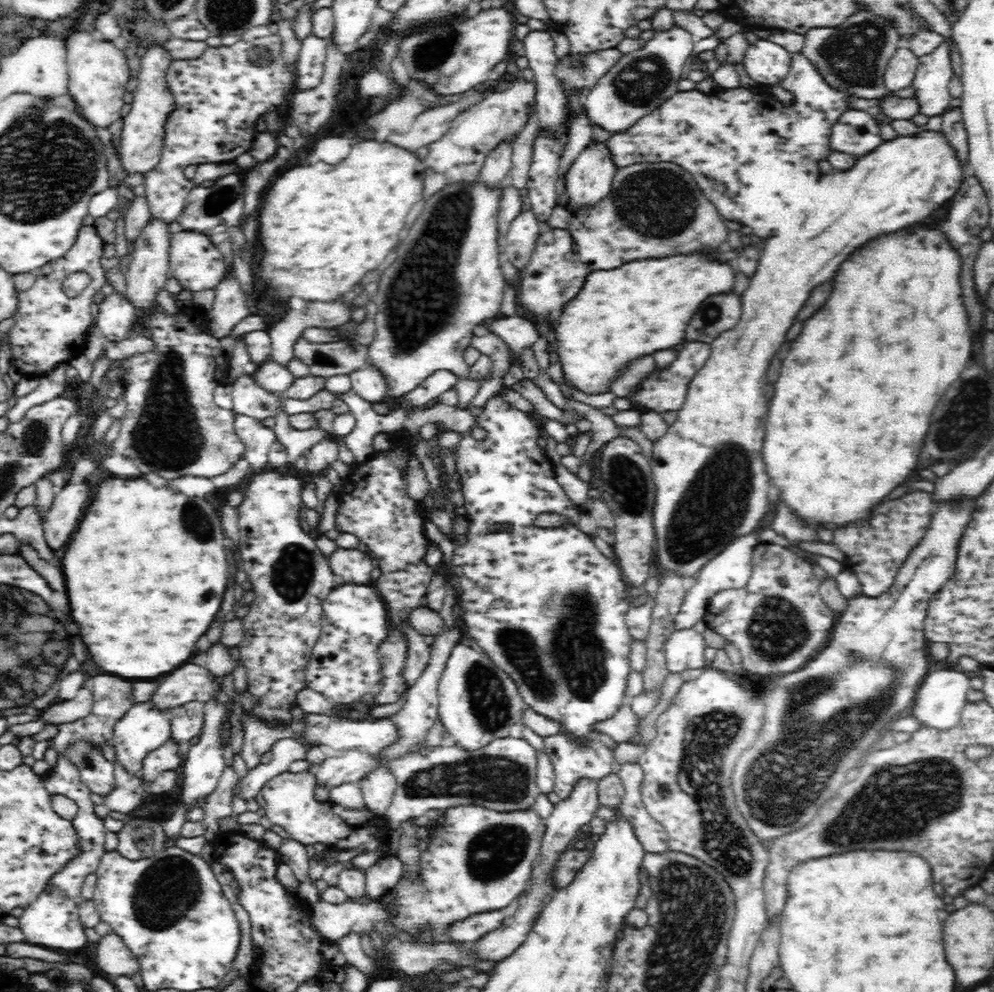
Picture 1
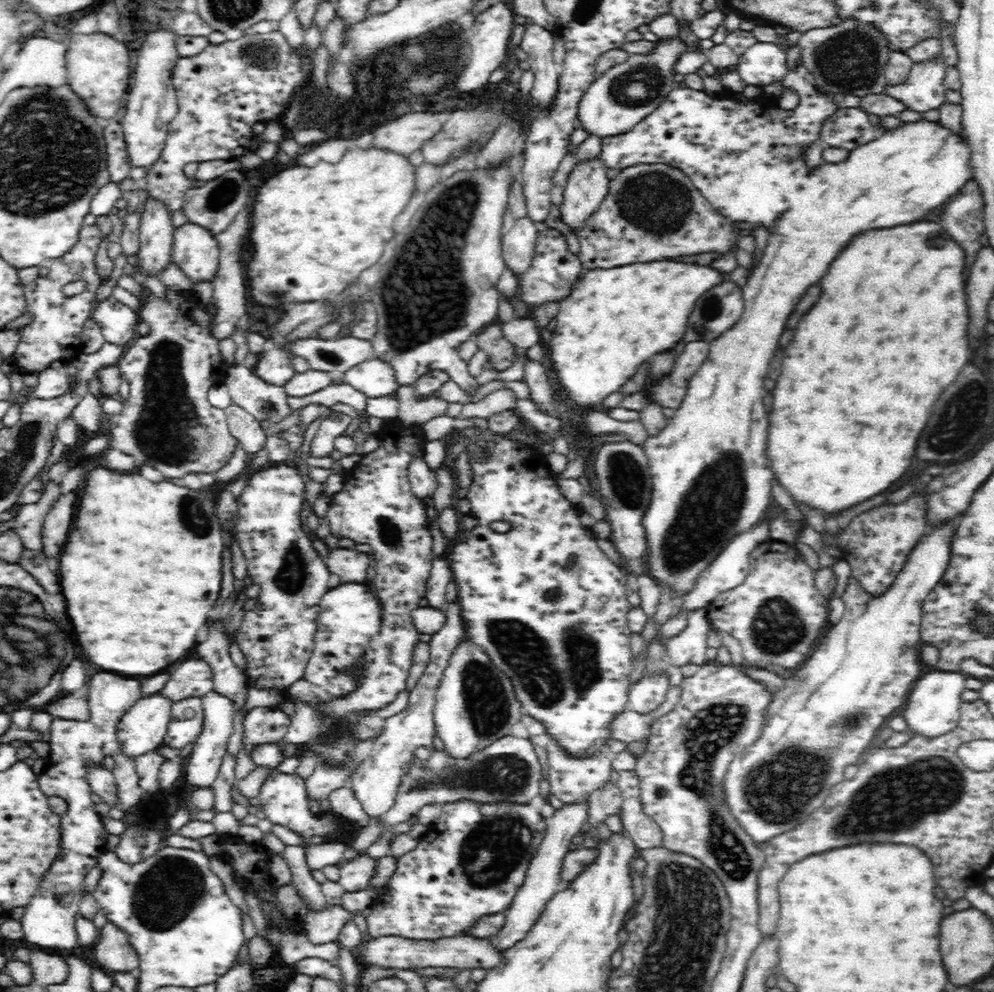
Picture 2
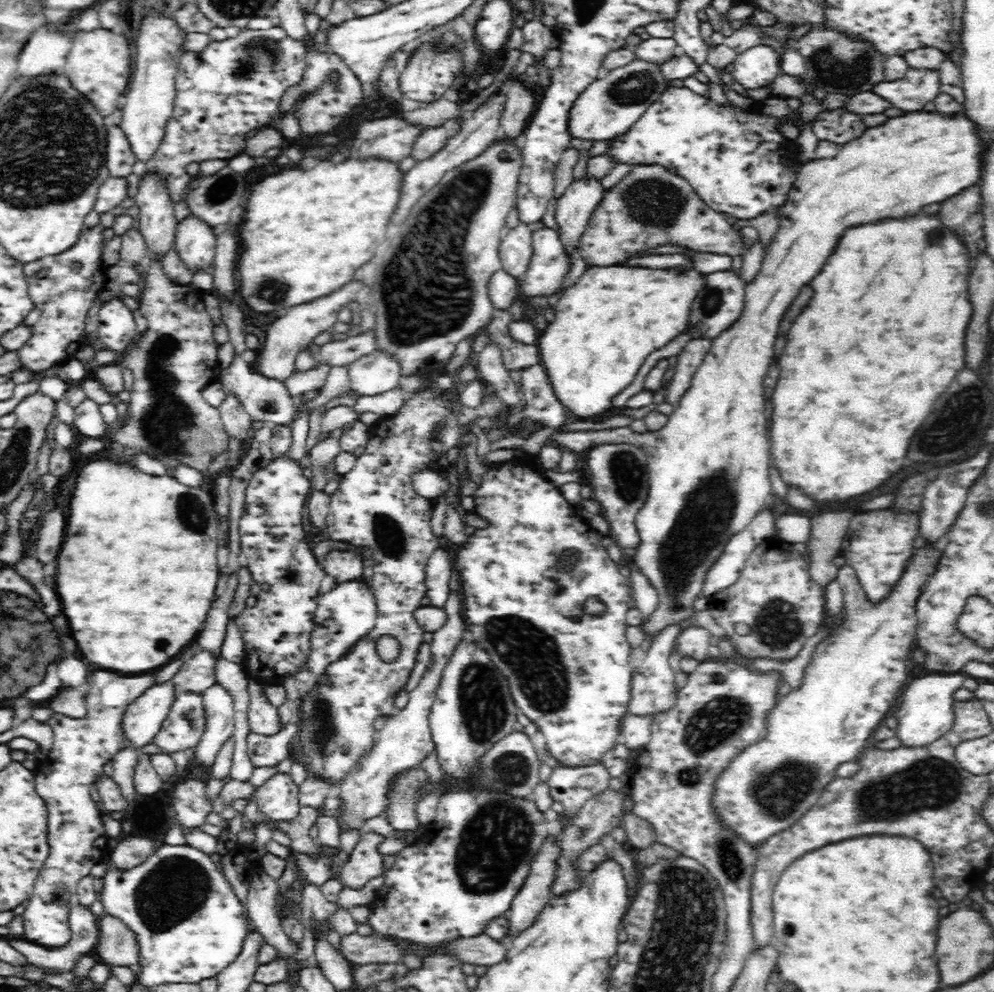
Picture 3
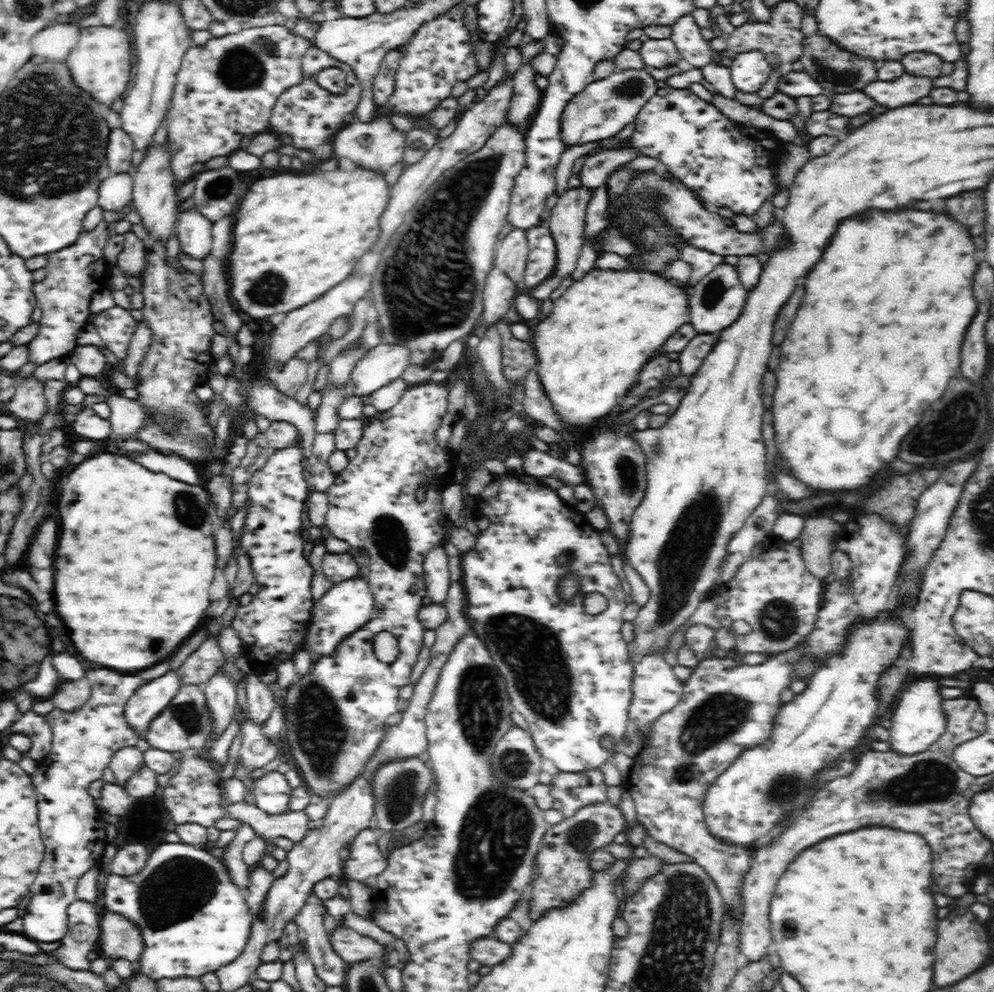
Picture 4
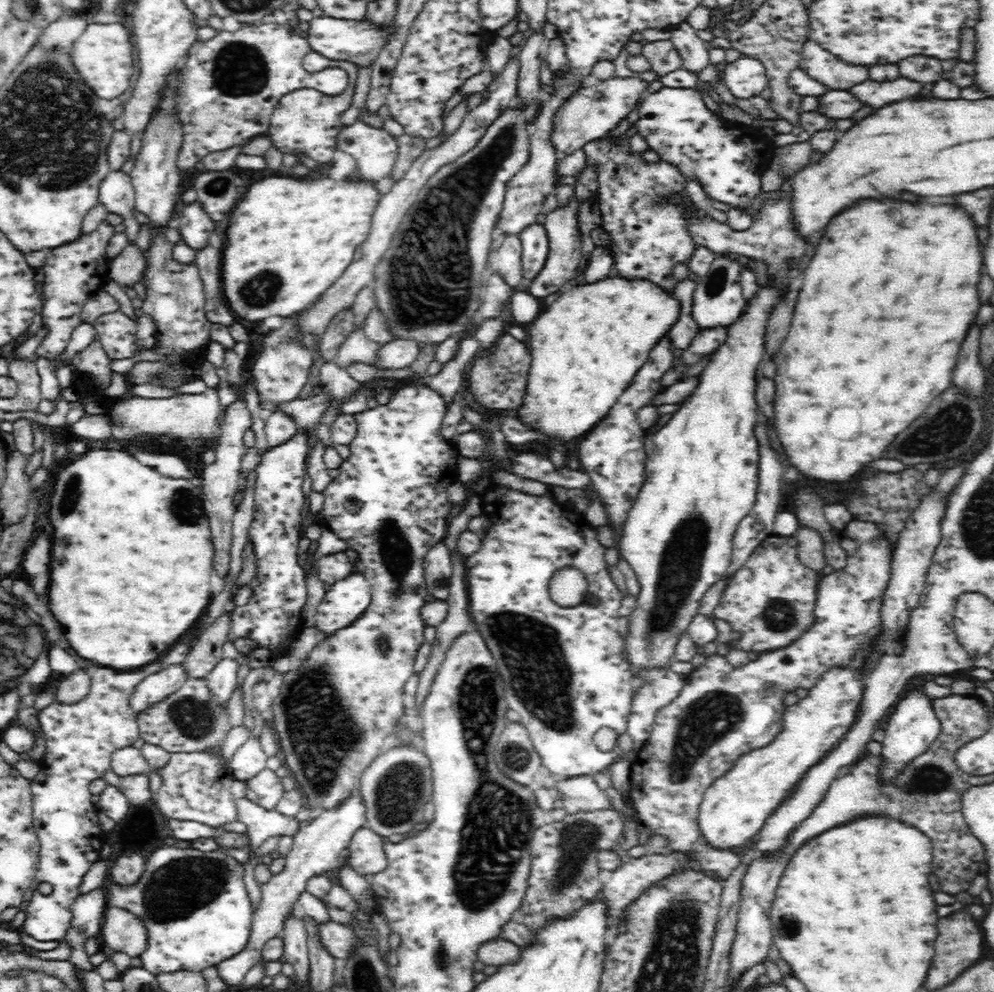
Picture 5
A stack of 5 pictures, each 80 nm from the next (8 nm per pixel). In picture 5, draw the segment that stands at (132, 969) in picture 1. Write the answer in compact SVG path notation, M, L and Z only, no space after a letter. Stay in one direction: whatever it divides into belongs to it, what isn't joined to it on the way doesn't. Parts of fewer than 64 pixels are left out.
M109 907L103 914L102 942L115 953L138 958L147 948L144 922L120 908Z

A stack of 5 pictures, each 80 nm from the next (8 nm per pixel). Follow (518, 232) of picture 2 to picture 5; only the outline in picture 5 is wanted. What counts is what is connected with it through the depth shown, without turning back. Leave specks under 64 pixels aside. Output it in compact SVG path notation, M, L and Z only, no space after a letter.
M520 233L506 234L500 247L494 252L494 261L496 270L504 277L504 281L508 283L515 291L527 293L530 289L530 281L524 278L522 270L522 239Z

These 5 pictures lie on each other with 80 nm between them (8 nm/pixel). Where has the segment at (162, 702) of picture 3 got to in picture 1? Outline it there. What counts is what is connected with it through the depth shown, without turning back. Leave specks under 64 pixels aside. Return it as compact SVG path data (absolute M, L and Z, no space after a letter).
M140 702L132 708L114 726L112 745L115 750L115 764L122 764L126 773L142 779L144 773L144 758L171 737L171 723L164 717L163 711L154 711L151 702Z

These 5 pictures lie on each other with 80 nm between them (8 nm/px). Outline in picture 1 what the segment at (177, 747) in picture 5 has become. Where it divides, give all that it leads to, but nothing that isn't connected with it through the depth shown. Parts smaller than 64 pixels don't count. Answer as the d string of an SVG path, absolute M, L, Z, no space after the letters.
M188 702L172 712L171 731L174 739L183 742L201 734L204 725L204 706L202 702Z

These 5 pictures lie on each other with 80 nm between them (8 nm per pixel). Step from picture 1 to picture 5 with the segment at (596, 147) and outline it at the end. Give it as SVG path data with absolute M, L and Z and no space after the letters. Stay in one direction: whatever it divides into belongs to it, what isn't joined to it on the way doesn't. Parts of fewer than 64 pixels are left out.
M574 193L568 198L568 202L564 206L557 207L554 211L545 215L543 225L546 227L550 239L550 252L548 252L548 260L546 260L546 266L542 268L542 272L530 281L528 293L531 296L543 300L550 294L563 291L568 287L569 280L574 278L581 259L582 231L580 231L578 216L580 216L580 206L582 206L583 201Z

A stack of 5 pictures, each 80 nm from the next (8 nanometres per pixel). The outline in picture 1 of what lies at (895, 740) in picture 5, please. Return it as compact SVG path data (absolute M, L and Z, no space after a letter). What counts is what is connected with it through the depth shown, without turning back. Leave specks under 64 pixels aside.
M952 668L930 672L918 690L911 715L919 720L921 725L930 725L939 729L953 727L959 721L962 710L969 703L967 697L968 692L972 690L970 686L972 676L973 674Z

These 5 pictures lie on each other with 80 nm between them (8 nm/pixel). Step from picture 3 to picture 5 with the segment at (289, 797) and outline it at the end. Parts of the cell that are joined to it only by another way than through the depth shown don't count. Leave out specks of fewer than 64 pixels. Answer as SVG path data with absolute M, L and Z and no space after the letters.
M265 769L254 778L246 781L248 788L253 790L258 796L258 806L266 810L274 810L278 808L278 802L284 798L286 789L282 778L274 772L274 770Z

